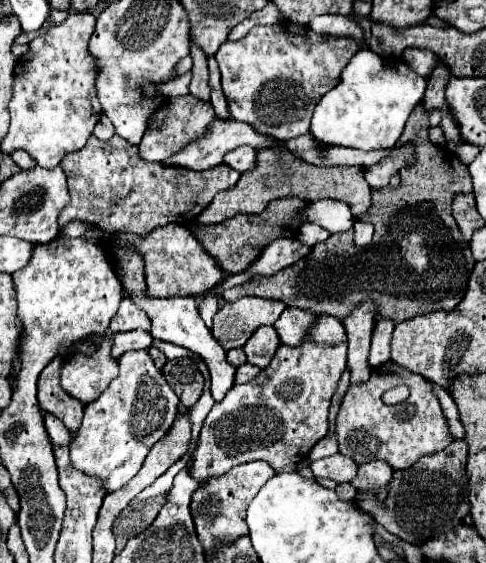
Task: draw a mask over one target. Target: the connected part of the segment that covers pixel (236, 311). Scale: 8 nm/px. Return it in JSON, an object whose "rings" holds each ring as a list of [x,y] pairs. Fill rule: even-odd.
{"rings":[[[242,297],[234,303],[224,303],[214,315],[212,335],[226,351],[242,347],[258,327],[274,325],[284,309],[284,303],[260,297]]]}

